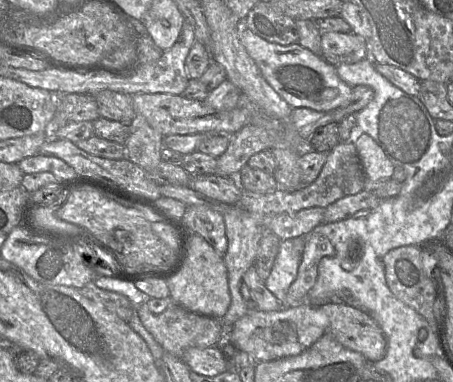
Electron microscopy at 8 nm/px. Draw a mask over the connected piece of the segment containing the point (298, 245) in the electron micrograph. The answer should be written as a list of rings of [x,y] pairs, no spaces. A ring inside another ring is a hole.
[[[305,237],[283,240],[269,277],[264,281],[266,288],[280,301],[282,308],[291,307],[287,292],[295,281],[305,248]]]

